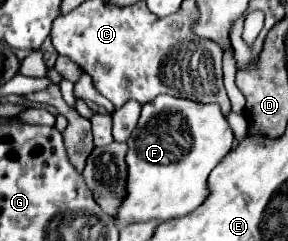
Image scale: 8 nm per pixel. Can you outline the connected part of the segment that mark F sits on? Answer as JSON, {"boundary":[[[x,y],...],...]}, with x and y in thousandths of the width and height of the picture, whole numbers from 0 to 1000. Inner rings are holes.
{"boundary":[[[549,398],[535,423],[514,423],[493,448],[493,481],[479,523],[465,531],[458,564],[444,573],[444,813],[431,822],[410,905],[431,921],[507,921],[507,913],[597,913],[618,896],[646,896],[674,863],[688,863],[722,797],[722,730],[743,705],[743,689],[806,622],[813,606],[813,548],[771,481],[771,456],[757,432],[688,432],[674,415],[639,407],[597,407],[597,398]],[[576,456],[611,456],[611,490],[625,498],[625,539],[611,539],[611,515],[535,515]]]}

